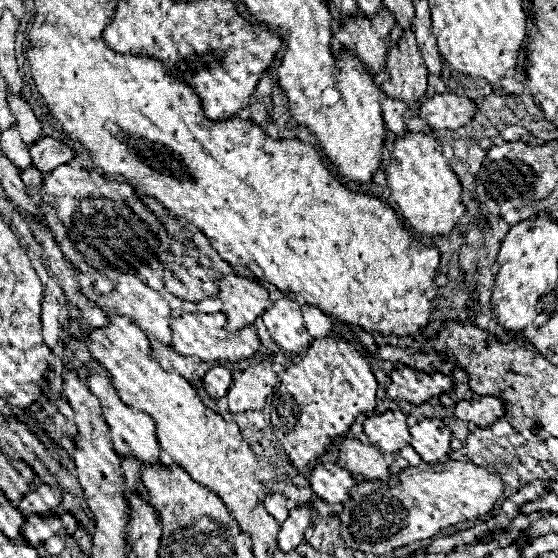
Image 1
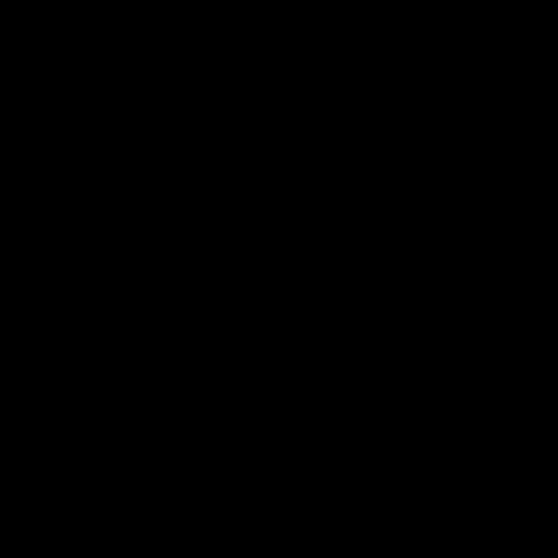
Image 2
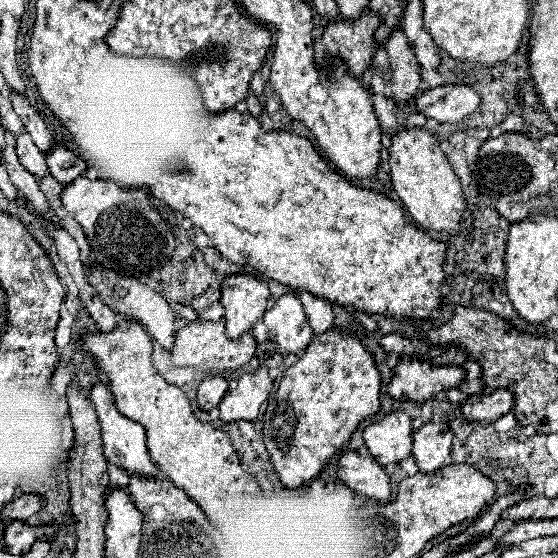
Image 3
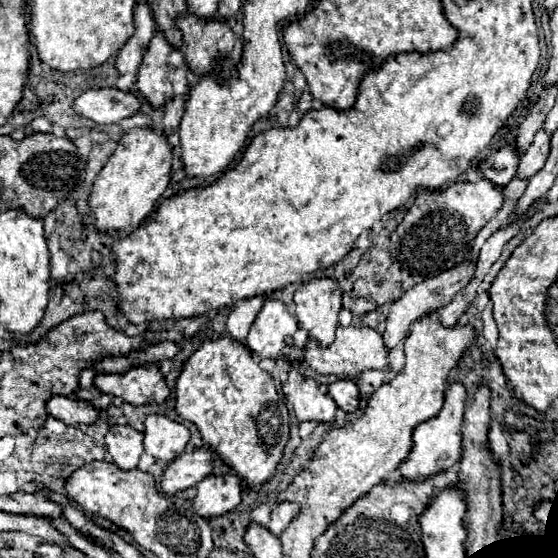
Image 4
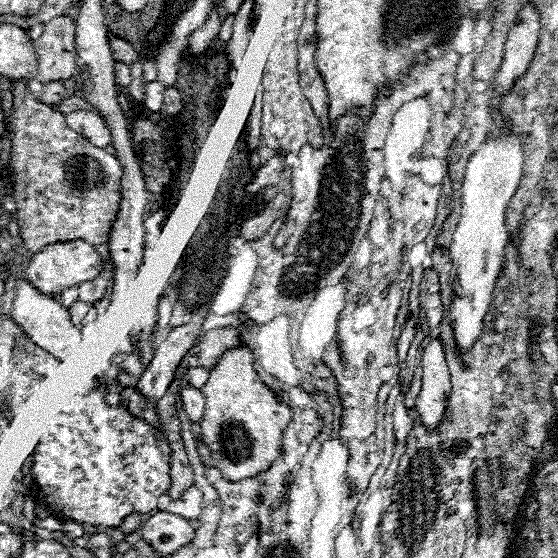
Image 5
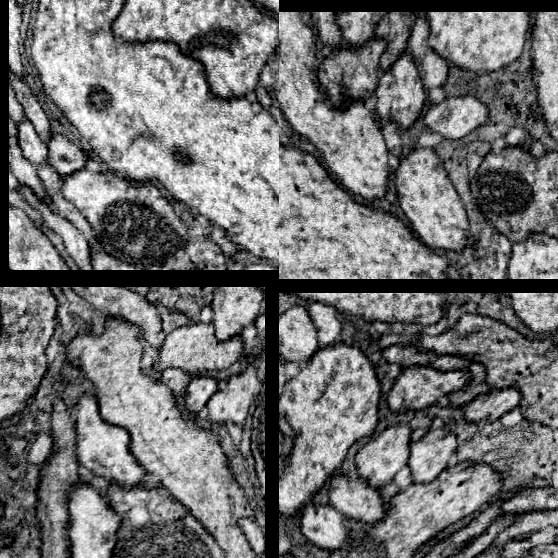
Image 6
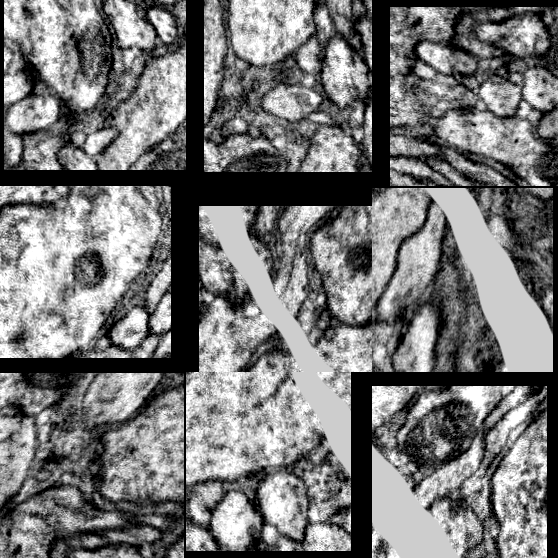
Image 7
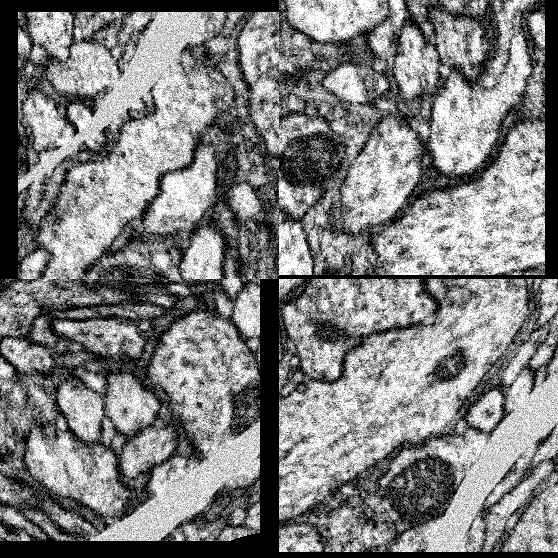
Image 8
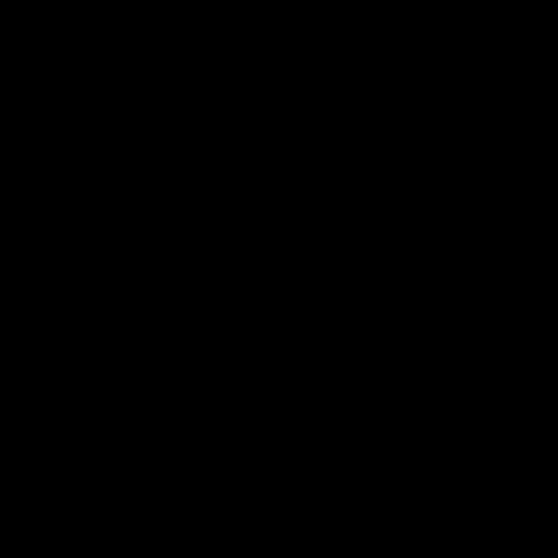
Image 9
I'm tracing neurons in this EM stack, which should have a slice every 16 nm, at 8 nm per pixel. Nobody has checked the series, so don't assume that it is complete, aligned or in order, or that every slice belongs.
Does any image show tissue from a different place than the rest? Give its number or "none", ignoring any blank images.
5

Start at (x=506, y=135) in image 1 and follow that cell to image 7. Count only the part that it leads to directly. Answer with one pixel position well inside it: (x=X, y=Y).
(x=235, y=126)

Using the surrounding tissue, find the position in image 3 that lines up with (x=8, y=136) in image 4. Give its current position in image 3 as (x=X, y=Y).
(x=545, y=135)

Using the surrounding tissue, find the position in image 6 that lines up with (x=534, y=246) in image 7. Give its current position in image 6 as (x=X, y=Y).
(x=3, y=465)

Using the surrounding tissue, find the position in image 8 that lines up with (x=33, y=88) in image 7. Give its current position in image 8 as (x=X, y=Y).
(x=177, y=446)

